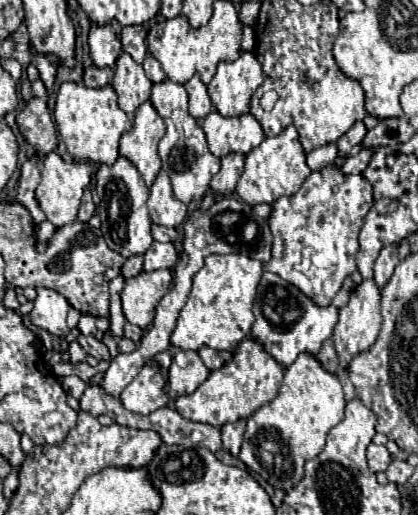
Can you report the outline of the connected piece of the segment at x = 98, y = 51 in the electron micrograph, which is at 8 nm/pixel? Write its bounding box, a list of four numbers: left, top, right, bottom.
[88,21,122,67]

